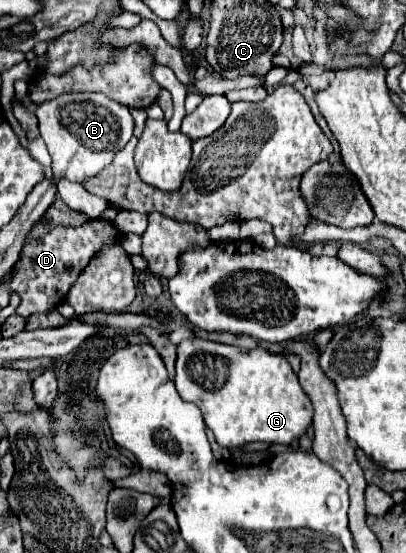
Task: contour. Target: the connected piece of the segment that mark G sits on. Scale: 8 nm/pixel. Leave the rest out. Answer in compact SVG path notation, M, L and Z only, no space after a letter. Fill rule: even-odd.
M183 340L177 346L177 364L175 364L175 378L173 384L179 396L185 402L193 402L203 410L205 426L215 434L217 444L229 450L237 450L249 442L277 442L277 444L291 444L299 440L299 436L311 426L313 406L309 396L299 386L299 380L283 356L269 354L261 346L255 350L243 350L237 346L227 346L211 340ZM221 366L227 370L227 378L221 386Z

